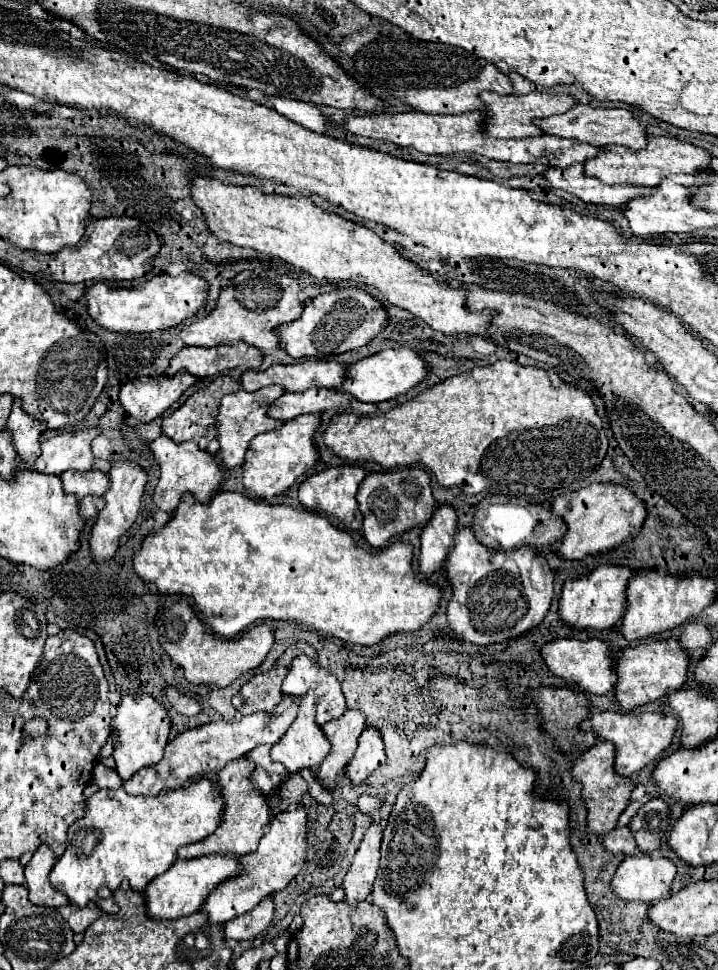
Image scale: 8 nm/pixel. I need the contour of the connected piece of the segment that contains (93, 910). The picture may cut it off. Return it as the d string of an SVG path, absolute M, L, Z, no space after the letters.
M90 902L84 908L80 908L76 904L66 904L60 908L60 914L76 934L82 934L102 912L98 910L98 906L94 902Z

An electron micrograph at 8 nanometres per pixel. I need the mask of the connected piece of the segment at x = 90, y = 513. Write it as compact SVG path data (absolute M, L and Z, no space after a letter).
M86 496L84 502L80 502L82 518L94 518L102 508L104 508L104 500L96 496Z

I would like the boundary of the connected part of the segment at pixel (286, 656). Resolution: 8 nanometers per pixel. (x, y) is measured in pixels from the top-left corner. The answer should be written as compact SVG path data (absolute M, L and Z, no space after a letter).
M292 644L272 666L270 672L266 674L256 674L254 678L250 678L240 692L232 698L234 708L240 714L254 714L260 710L272 710L280 700L282 700L282 680L288 674L290 662L292 658L298 656L298 644Z

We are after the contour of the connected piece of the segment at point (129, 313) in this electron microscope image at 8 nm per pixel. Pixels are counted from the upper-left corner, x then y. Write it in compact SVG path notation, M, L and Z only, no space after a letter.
M158 274L132 288L110 288L104 282L98 282L88 288L84 294L90 318L110 332L142 334L156 332L180 324L186 318L192 318L208 298L208 282L194 274L180 274L176 278L168 274Z

